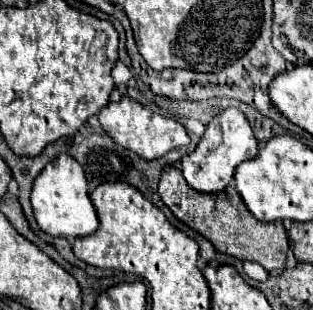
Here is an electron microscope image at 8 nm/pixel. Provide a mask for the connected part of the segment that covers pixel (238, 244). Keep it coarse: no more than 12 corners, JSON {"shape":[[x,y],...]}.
{"shape":[[177,167],[163,203],[219,253],[285,267],[283,223],[257,221],[233,185],[189,189]]}

